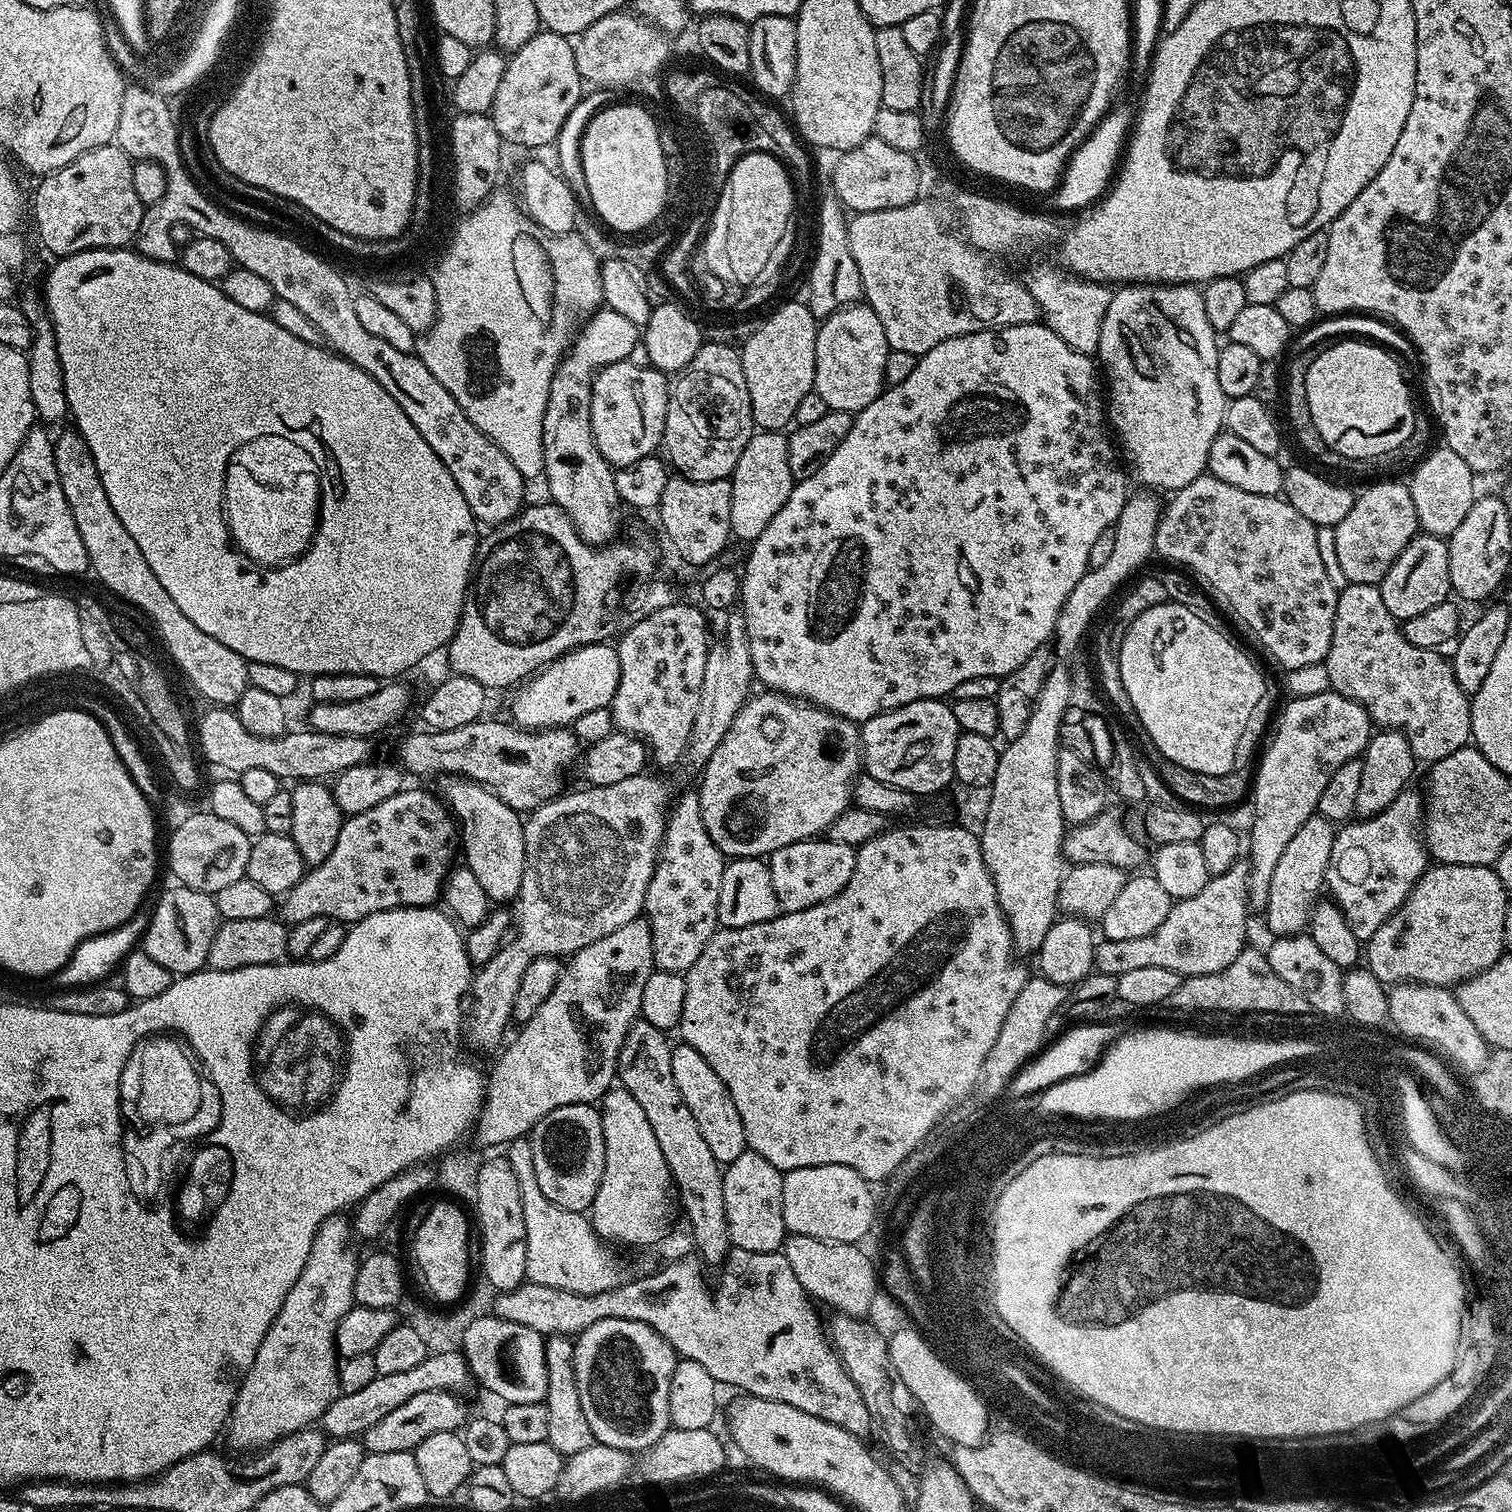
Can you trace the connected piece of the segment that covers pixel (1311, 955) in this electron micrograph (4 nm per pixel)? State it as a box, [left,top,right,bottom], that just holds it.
[1266,934,1345,1016]

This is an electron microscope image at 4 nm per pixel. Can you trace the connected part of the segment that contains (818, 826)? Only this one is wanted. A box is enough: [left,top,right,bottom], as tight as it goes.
[698,690,862,858]

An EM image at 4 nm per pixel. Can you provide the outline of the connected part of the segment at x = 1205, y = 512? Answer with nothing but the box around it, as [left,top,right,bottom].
[1155,474,1340,670]

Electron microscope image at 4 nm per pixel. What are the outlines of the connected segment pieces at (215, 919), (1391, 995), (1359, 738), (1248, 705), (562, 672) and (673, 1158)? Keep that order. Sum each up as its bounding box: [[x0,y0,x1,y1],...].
[[142,887,222,974],[1388,982,1489,1074],[1246,690,1374,910],[1120,604,1264,776],[511,642,620,730],[616,1018,730,1266]]

